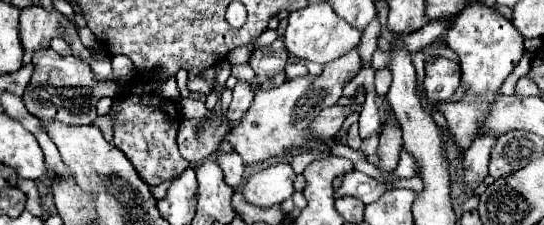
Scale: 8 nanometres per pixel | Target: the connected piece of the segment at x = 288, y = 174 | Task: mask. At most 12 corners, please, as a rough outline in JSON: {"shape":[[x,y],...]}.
{"shape":[[269,162],[243,184],[259,208],[291,198],[297,174],[289,162]]}

